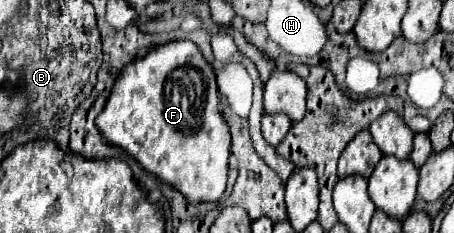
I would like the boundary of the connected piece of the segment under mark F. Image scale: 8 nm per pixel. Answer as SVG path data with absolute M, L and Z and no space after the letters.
M170 41L150 49L142 59L124 67L120 83L112 89L104 111L96 117L96 127L102 137L130 153L146 171L154 173L160 181L176 187L190 203L218 201L226 189L228 157L230 157L230 131L220 113L220 93L212 65L202 57L194 41Z

